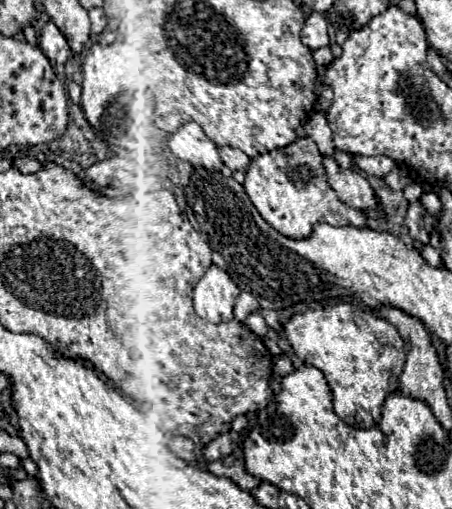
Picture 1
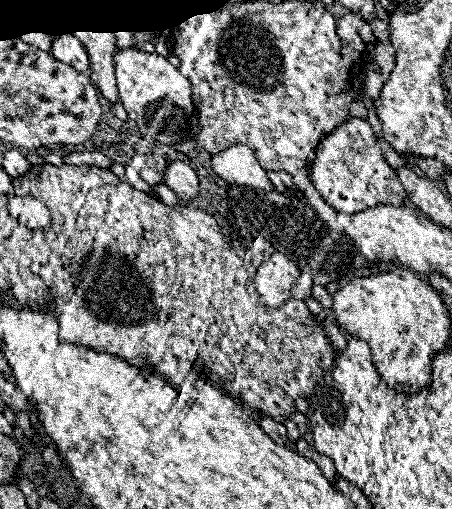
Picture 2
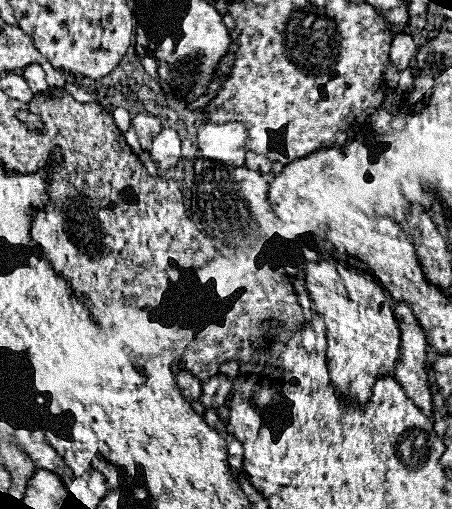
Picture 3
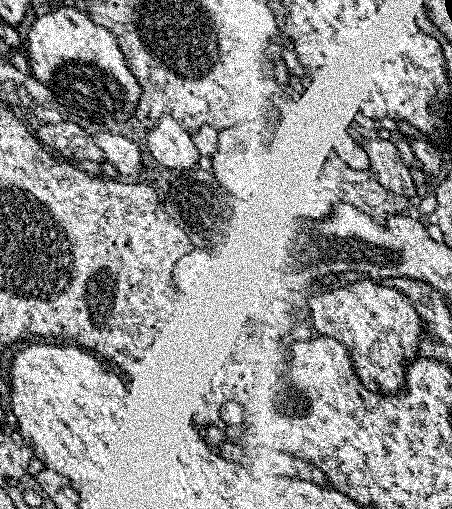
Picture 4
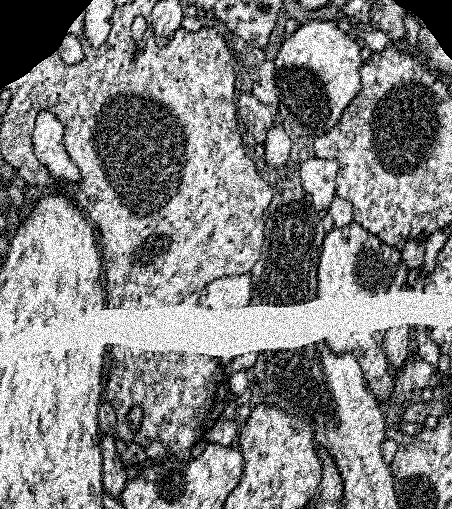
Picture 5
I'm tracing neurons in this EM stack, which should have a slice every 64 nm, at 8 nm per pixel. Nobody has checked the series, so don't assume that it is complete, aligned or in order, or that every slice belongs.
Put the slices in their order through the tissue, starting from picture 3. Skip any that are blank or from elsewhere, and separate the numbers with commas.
3, 2, 1, 5, 4

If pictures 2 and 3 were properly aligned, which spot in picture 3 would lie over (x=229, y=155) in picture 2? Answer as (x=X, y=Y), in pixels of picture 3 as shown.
(x=222, y=132)

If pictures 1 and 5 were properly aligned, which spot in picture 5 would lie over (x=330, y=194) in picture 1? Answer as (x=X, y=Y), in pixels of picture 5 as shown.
(x=379, y=336)

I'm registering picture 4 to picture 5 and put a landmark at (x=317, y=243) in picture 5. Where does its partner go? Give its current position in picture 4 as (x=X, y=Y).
(x=215, y=181)

